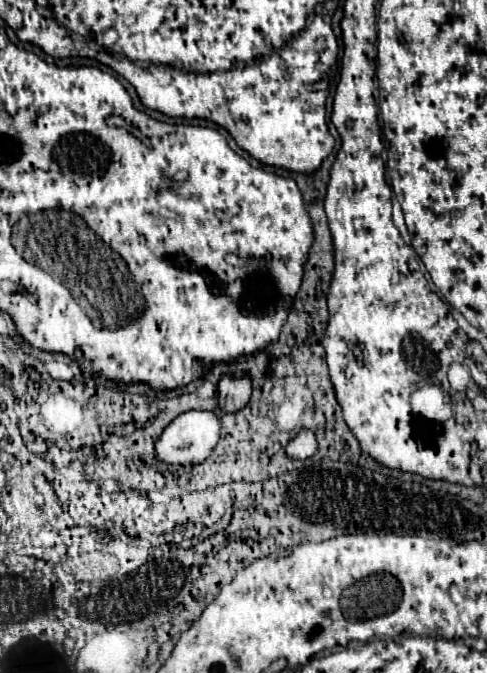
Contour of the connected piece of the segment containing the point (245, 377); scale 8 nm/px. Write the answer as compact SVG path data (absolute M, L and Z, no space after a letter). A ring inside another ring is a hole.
M249 374L225 376L221 378L217 392L219 392L219 408L223 412L237 412L251 398L251 376Z

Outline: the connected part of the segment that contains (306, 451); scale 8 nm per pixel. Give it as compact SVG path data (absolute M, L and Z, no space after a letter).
M303 428L289 444L287 444L287 456L305 460L317 452L317 440L315 434L309 428Z

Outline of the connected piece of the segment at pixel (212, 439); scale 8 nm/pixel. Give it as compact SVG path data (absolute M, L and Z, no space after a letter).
M189 410L181 416L177 416L161 434L161 438L155 444L157 458L169 464L197 464L203 462L221 436L221 412L209 412L209 410Z

